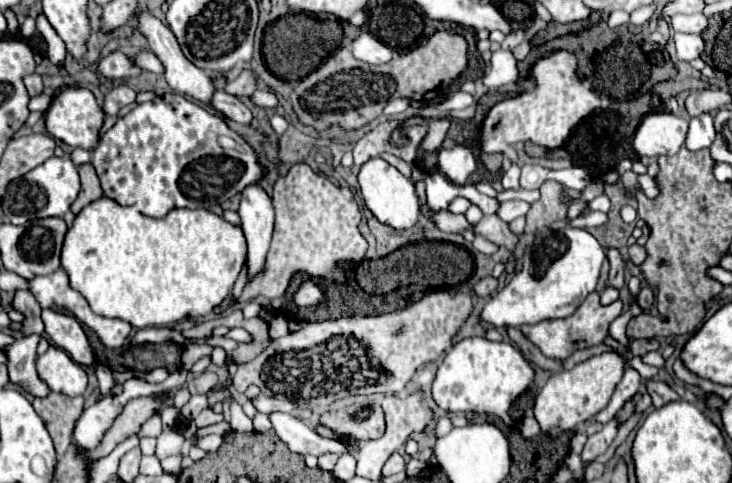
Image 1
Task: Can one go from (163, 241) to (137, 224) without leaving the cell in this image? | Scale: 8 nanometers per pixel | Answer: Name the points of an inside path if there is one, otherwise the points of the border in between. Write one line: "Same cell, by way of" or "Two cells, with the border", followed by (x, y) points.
Same cell, by way of (148, 233)

